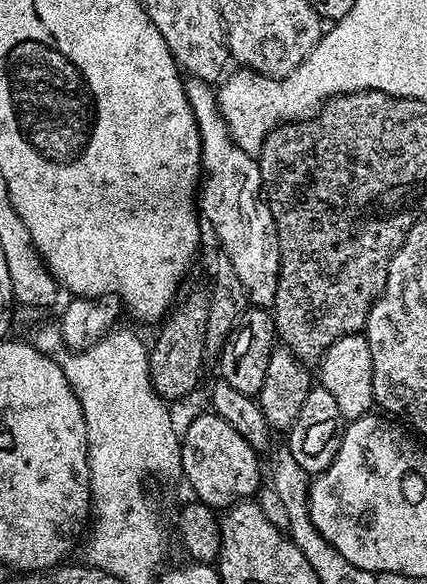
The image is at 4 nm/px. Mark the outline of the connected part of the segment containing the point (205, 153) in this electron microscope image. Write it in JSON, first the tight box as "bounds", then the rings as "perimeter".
{"bounds":[185,78,282,307],"perimeter":[[[199,78],[185,79],[188,104],[200,132],[200,159],[204,181],[200,186],[200,214],[214,225],[221,249],[228,256],[236,277],[243,286],[249,305],[273,307],[278,273],[282,267],[276,224],[262,192],[262,177],[255,155],[246,154],[226,133],[226,123],[218,107],[218,95],[211,83]]]}

